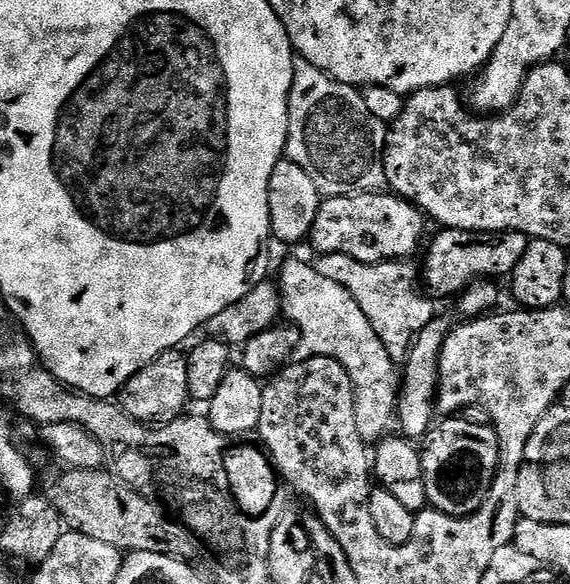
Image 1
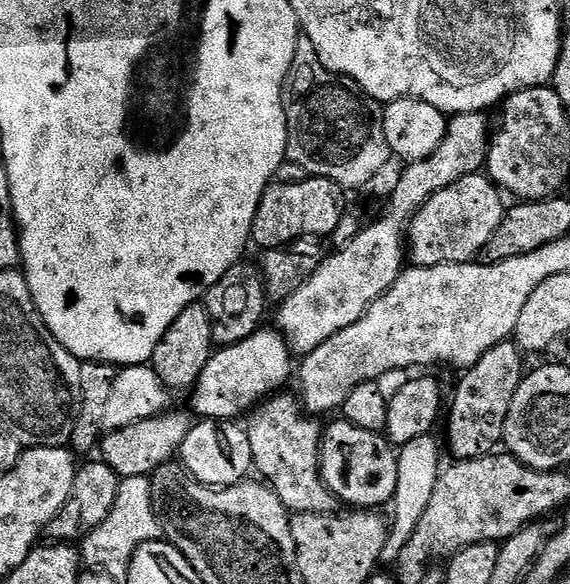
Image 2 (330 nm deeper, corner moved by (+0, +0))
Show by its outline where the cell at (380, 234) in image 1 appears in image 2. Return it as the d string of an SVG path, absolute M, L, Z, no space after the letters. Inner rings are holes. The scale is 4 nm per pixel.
M484 174L467 176L438 190L410 221L406 233L407 259L417 268L475 261L504 221L506 203L503 199L501 189Z

